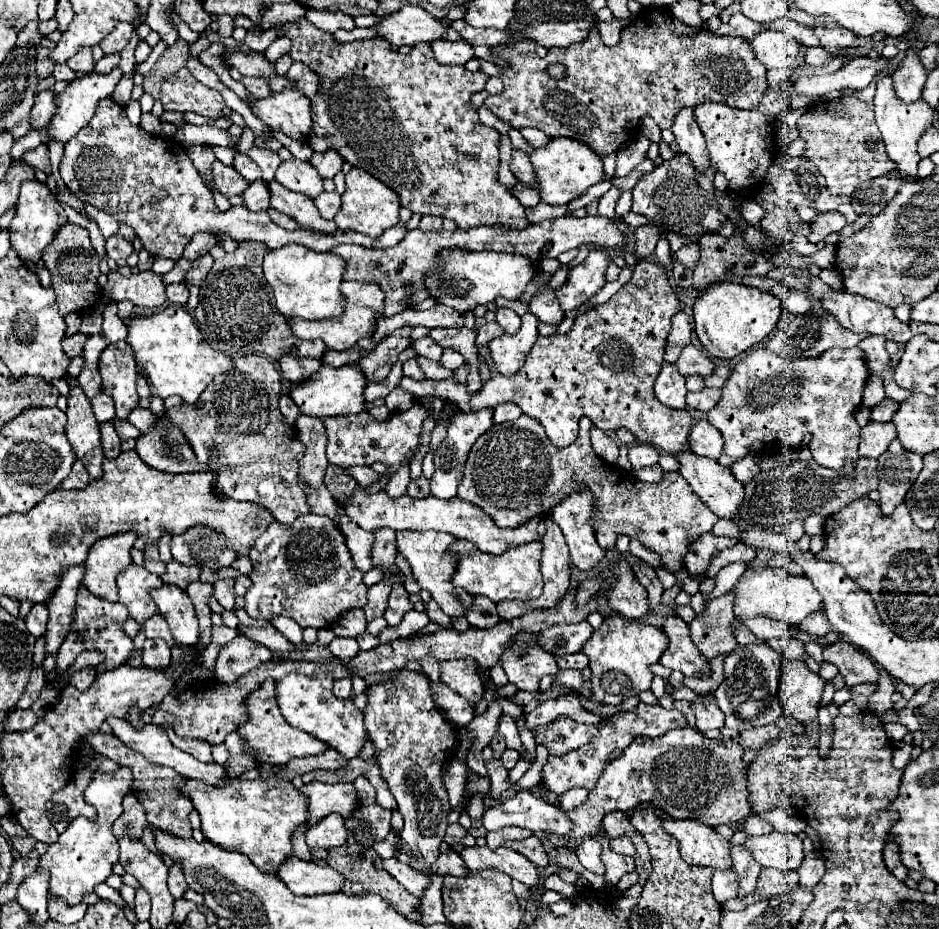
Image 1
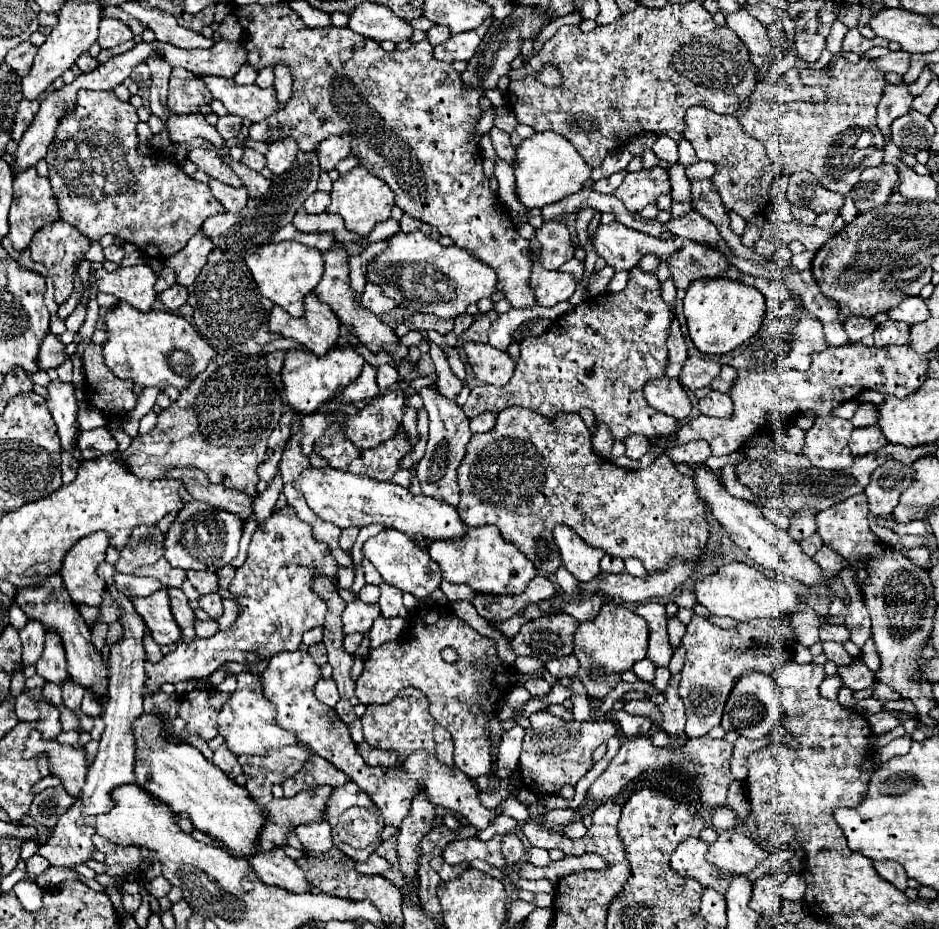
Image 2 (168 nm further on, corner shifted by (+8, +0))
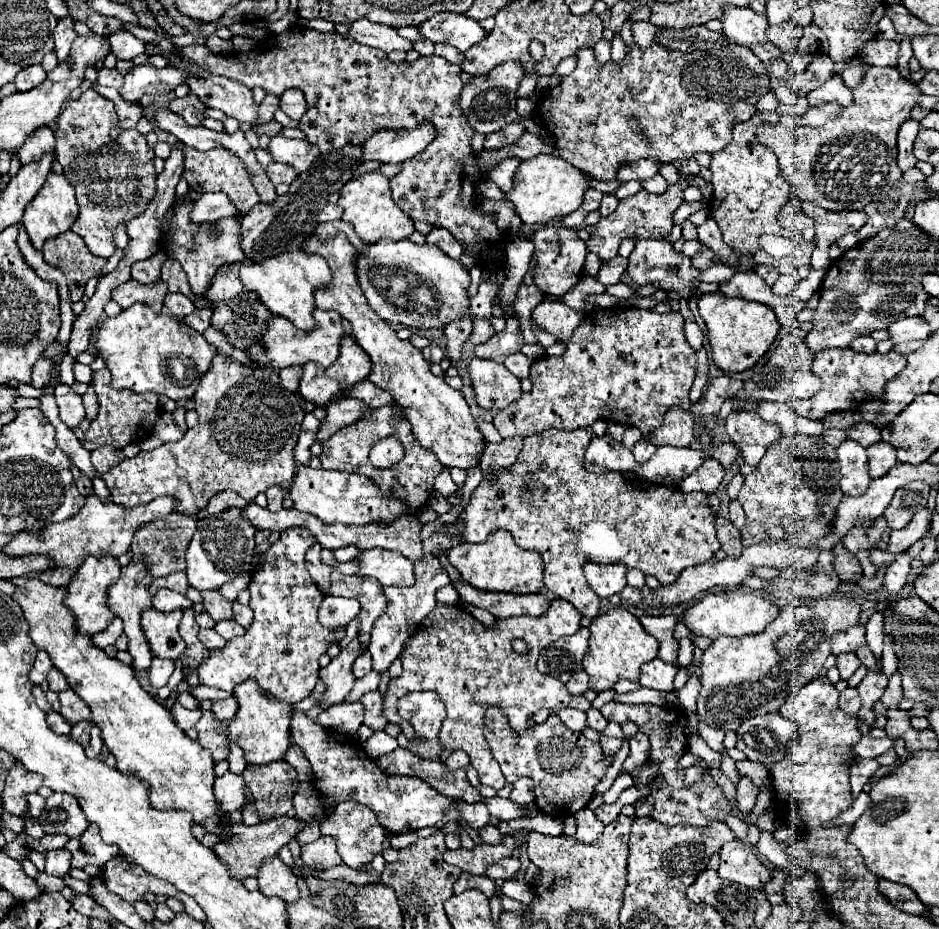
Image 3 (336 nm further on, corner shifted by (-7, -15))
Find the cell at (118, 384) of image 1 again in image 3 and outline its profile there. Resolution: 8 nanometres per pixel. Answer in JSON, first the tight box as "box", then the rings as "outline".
{"box":[80,369,160,451],"outline":[[[100,369],[100,371],[94,371],[92,375],[92,387],[96,391],[96,397],[98,397],[98,403],[100,403],[100,411],[98,411],[98,417],[90,423],[90,429],[86,431],[84,439],[80,441],[84,449],[92,451],[96,447],[102,447],[102,445],[110,445],[110,447],[116,447],[116,449],[124,449],[126,445],[130,443],[138,443],[142,441],[144,437],[152,435],[152,429],[154,429],[154,423],[160,415],[160,403],[158,403],[158,395],[156,393],[148,393],[148,395],[140,395],[140,393],[134,393],[134,391],[118,391],[118,389],[112,389],[110,387],[110,371],[108,369]]]}

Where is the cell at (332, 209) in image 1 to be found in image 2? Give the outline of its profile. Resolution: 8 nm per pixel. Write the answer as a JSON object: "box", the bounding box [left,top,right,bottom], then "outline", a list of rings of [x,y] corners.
{"box":[305,192,331,214],"outline":[[[313,192],[307,200],[305,200],[305,208],[307,208],[307,212],[311,212],[311,214],[321,214],[321,212],[325,212],[327,208],[329,208],[329,200],[331,200],[331,196],[329,194],[325,194],[325,192]]]}

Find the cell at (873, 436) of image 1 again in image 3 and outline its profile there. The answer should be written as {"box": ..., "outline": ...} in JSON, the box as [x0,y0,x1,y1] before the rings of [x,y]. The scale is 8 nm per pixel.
{"box":[866,441,898,479],"outline":[[[884,441],[874,443],[866,451],[868,451],[868,465],[870,465],[870,477],[872,479],[886,475],[890,471],[890,467],[894,467],[898,463],[894,447],[888,447],[888,443],[884,443]]]}

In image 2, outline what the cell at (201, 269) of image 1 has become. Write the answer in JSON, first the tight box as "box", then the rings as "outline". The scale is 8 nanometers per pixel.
{"box":[165,234,213,286],"outline":[[[195,234],[185,250],[177,252],[175,256],[167,258],[165,264],[171,266],[177,274],[177,284],[181,286],[189,286],[193,284],[193,280],[197,278],[197,274],[201,272],[201,268],[207,262],[207,254],[213,250],[213,244],[203,236],[203,234]]]}

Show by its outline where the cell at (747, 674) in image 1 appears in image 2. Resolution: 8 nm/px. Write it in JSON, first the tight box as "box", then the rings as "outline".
{"box":[721,672,783,740],"outline":[[[747,672],[745,676],[741,676],[741,680],[737,680],[737,684],[733,686],[733,692],[729,694],[729,700],[725,702],[721,726],[725,732],[735,730],[739,736],[755,740],[755,738],[767,736],[773,730],[773,726],[781,720],[781,716],[783,716],[783,708],[779,704],[777,688],[771,674]]]}

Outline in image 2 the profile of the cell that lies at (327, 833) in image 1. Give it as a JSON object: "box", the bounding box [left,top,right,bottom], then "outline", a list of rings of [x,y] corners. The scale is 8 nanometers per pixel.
{"box":[295,822,333,852],"outline":[[[329,822],[301,824],[301,826],[297,826],[295,834],[307,852],[329,852],[333,848]]]}

